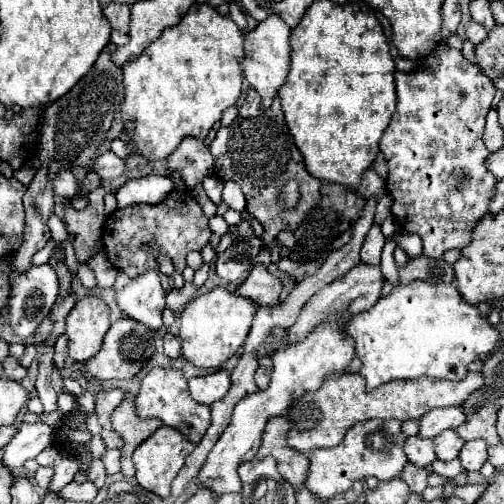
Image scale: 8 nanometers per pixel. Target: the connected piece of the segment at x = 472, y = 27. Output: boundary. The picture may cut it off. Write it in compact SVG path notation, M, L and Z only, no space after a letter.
M470 21L470 23L466 25L466 33L464 33L464 37L466 37L466 41L478 45L478 43L484 39L486 33L488 33L486 29L482 29L478 23L472 23L472 21Z

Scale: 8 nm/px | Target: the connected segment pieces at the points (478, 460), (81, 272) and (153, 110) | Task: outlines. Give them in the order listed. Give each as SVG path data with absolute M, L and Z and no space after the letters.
M482 439L464 443L464 447L462 447L462 451L460 451L460 457L458 457L460 463L462 463L462 467L464 467L466 471L478 471L478 469L486 463L486 457L488 457L486 447L488 447L488 445L486 445Z
M81 264L80 267L78 267L78 273L76 273L76 275L78 275L78 279L80 279L84 287L89 289L96 287L96 279L94 273L92 269L89 269L86 264Z
M202 3L194 5L178 25L168 27L162 35L136 59L132 59L124 71L124 103L122 103L122 121L126 133L132 137L136 155L146 161L166 159L184 137L196 137L204 141L220 121L224 109L234 105L240 97L242 85L242 67L240 59L244 57L244 33L228 17L222 17L214 7Z

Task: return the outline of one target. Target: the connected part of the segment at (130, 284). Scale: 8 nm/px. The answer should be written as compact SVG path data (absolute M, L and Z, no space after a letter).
M146 271L134 279L118 273L114 291L116 303L124 315L144 323L150 329L162 327L162 311L166 303L158 271Z

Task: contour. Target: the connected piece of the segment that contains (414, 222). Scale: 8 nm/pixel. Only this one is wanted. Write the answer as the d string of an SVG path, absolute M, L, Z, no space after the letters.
M452 35L448 39L446 45L438 45L430 55L428 59L422 61L420 69L414 71L414 73L396 73L396 93L398 93L398 103L396 103L396 111L392 115L392 121L386 129L386 133L382 135L380 139L380 151L388 157L388 167L390 167L390 175L386 179L386 187L388 191L392 193L394 197L394 205L392 205L392 213L394 217L398 219L400 227L408 233L416 233L422 237L422 243L424 243L424 255L428 257L434 257L434 259L440 259L444 251L448 249L462 249L464 245L470 243L470 237L472 237L472 227L486 215L488 211L488 203L490 203L490 197L492 197L492 191L494 191L494 185L496 185L496 177L484 167L484 159L490 155L484 141L482 141L482 133L484 133L484 121L486 121L486 113L490 111L490 105L492 105L492 99L494 99L494 93L496 93L496 87L492 85L492 81L480 71L478 65L472 65L470 61L466 61L460 53L460 47L462 47L462 39L458 35Z

